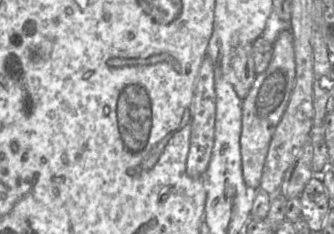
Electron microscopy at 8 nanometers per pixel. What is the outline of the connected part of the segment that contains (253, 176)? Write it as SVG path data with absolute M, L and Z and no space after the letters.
M289 30L279 34L267 69L255 76L253 85L242 102L240 137L242 174L248 188L259 189L272 135L284 114L295 84L296 65L293 35Z

